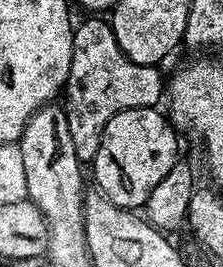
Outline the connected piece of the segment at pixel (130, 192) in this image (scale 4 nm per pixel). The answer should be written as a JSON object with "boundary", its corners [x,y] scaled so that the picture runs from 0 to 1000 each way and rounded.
{"boundary":[[[695,401],[561,408],[525,423],[525,438],[489,453],[489,468],[471,468],[462,521],[444,532],[444,554],[417,599],[422,697],[471,742],[507,753],[507,768],[556,783],[637,779],[659,742],[686,723],[686,708],[704,708],[704,693],[722,693],[722,678],[740,678],[740,663],[758,663],[758,648],[789,637],[798,610],[785,607],[803,596],[807,509],[758,457],[753,434],[726,412],[717,416]]]}

